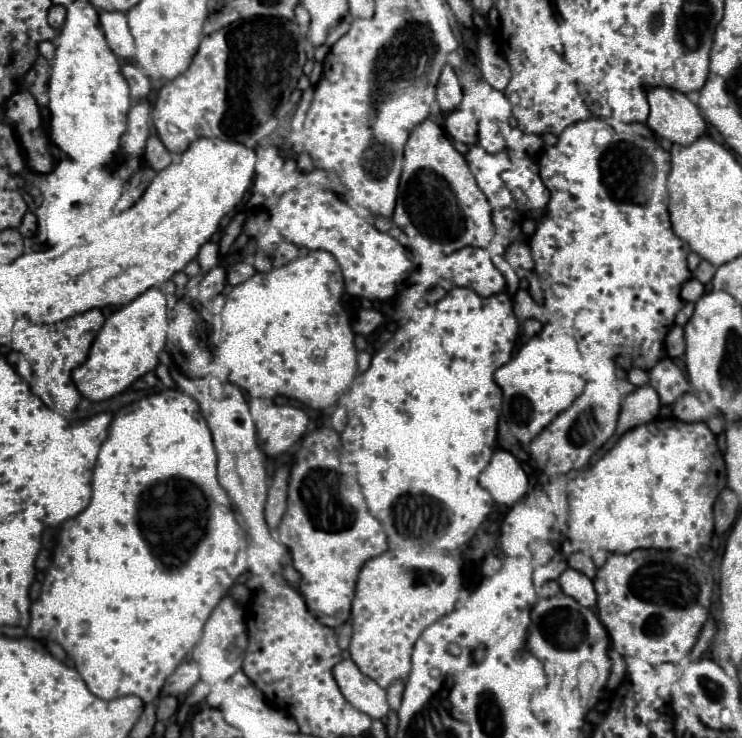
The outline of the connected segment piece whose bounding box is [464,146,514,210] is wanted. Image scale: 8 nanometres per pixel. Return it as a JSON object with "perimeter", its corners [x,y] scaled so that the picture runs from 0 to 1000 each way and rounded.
{"perimeter":[[[633,198],[631,206],[625,209],[625,214],[633,225],[633,233],[639,236],[642,247],[644,247],[644,255],[655,263],[658,274],[663,279],[674,279],[674,285],[687,282],[693,276],[693,266],[674,241],[674,236],[679,230],[693,228],[685,209],[682,206],[660,209],[647,198]]]}

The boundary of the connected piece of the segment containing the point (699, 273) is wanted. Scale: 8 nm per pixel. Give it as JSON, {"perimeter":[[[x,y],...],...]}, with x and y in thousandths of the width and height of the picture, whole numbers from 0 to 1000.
{"perimeter":[[[946,352],[943,358],[941,358],[941,363],[938,363],[938,369],[935,369],[935,374],[946,382],[946,385],[951,385],[951,382],[957,382],[960,379],[960,374],[962,374],[962,369],[965,369],[965,363],[957,358],[957,355],[951,355],[951,352]]]}

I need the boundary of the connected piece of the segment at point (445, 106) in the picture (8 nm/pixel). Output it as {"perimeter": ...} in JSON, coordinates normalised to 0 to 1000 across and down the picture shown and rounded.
{"perimeter":[[[598,89],[598,95],[596,95],[596,103],[590,108],[588,136],[596,146],[596,152],[606,152],[606,149],[617,146],[617,141],[623,136],[623,119],[620,119],[620,111],[617,111],[609,89]]]}

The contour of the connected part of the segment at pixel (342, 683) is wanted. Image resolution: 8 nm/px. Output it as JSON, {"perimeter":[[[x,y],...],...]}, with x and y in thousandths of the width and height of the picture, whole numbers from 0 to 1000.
{"perimeter":[[[458,894],[447,913],[464,946],[477,959],[496,967],[499,973],[518,973],[523,967],[526,957],[520,951],[520,935],[512,932],[501,919],[491,916],[474,894]]]}

